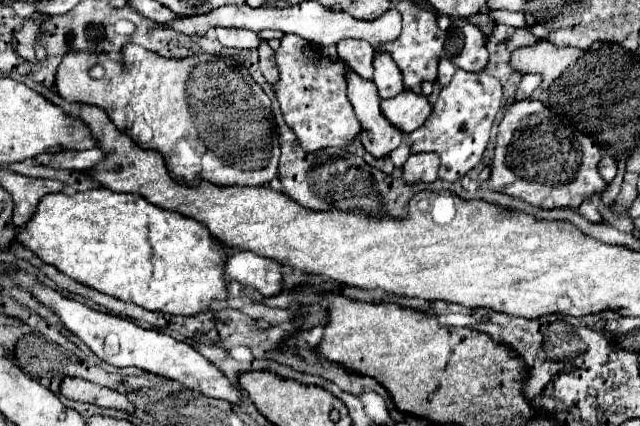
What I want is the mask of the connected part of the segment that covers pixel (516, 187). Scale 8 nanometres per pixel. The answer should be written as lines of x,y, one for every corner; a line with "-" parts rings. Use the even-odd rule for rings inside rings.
514,102
498,128
496,156
492,160
490,184
540,208
578,208
582,198
606,188
598,174
600,148
570,122
550,112
542,102

